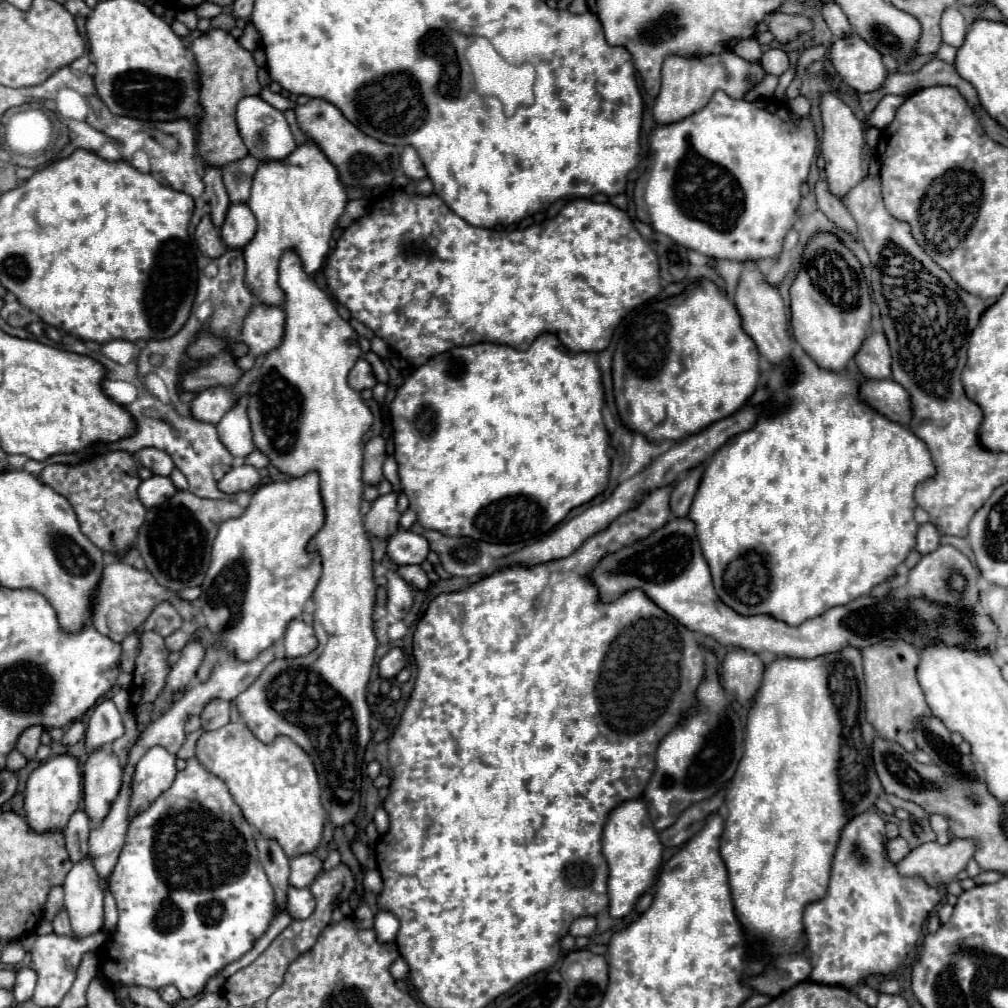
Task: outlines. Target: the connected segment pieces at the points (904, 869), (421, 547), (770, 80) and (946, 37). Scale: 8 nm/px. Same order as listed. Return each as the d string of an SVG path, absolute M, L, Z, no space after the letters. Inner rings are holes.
M953 839L947 845L923 843L897 863L897 871L903 877L921 877L927 885L939 887L955 881L971 857L973 843L969 839Z
M399 529L387 541L387 555L395 565L413 565L423 563L429 553L429 541L423 535L417 535L407 529Z
M767 75L753 91L749 91L749 95L745 99L751 99L751 101L755 101L755 99L767 99L767 97L771 97L775 93L777 83L779 83L779 77Z
M955 5L949 7L949 11L945 11L945 15L941 17L941 33L943 33L943 43L955 49L963 45L967 35L967 23Z

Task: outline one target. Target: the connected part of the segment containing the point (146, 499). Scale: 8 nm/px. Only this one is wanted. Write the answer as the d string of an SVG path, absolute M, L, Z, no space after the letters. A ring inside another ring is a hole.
M153 475L145 481L141 481L139 485L139 499L145 503L145 507L159 507L161 503L167 503L175 493L175 485L169 477L161 477L161 475Z

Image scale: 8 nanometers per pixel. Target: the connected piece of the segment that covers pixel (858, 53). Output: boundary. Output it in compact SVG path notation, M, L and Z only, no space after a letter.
M857 35L835 39L829 57L835 71L855 91L879 91L887 79L887 69L883 65L881 53Z

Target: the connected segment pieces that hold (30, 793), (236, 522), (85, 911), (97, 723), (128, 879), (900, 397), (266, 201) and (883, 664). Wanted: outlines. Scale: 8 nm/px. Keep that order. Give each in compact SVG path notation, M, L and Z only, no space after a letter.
M57 755L41 763L27 779L25 787L25 819L35 833L63 831L69 817L77 811L81 801L81 775L77 761L71 755Z
M317 471L257 487L247 511L241 517L221 523L211 551L211 565L201 585L203 593L193 601L201 609L217 647L227 647L237 655L237 659L249 661L275 641L283 639L287 625L301 615L305 601L313 595L321 577L321 555L309 549L309 541L323 525L325 507L319 491Z
M89 857L75 863L63 883L71 937L81 941L103 929L103 891Z
M111 699L101 701L87 725L87 735L85 735L85 749L91 755L93 751L103 749L105 745L111 745L115 739L123 737L125 729L119 717L119 711Z
M197 759L187 761L187 767L177 773L177 779L175 779L173 787L169 791L165 791L145 813L139 813L129 823L125 847L123 847L123 851L119 855L119 861L115 865L115 871L111 875L111 885L109 885L111 893L113 893L113 897L117 901L119 923L117 923L115 935L111 939L107 939L103 943L103 947L99 949L101 953L105 953L105 955L99 955L101 975L107 981L113 981L113 983L119 981L119 983L125 983L125 985L143 985L143 987L151 987L151 989L159 989L163 985L175 985L179 989L179 993L185 999L189 999L189 997L193 997L193 995L197 995L201 991L201 987L205 985L205 981L209 977L217 975L225 965L241 959L253 947L253 943L267 931L269 923L277 915L277 911L273 909L273 889L271 889L271 885L267 881L267 875L265 875L261 863L259 863L253 833L255 833L255 829L243 819L241 809L233 801L227 785L221 779L217 779L215 775L211 775L205 767L201 767L197 763Z
M865 379L865 383L861 383L861 399L871 403L871 407L881 411L881 415L887 415L889 419L905 427L909 427L913 419L911 395L905 387L901 387L893 379L881 379L881 381Z
M315 141L299 145L289 159L259 161L257 173L251 185L249 209L257 219L257 233L243 249L249 287L261 289L263 303L283 303L283 291L277 285L277 263L285 249L295 249L303 261L303 267L313 275L330 253L330 240L337 219L347 205L347 193L333 163L325 159Z
M883 639L863 649L865 685L867 685L867 701L865 701L867 719L879 735L885 735L885 739L893 739L901 743L911 753L917 749L917 745L913 743L913 719L917 719L917 715L931 715L915 675L917 659L919 659L917 649L907 641Z

